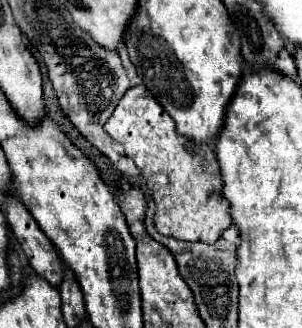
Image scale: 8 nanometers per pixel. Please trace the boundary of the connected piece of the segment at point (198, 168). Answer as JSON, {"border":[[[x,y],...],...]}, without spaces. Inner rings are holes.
{"border":[[[135,86],[125,92],[115,112],[107,120],[105,130],[115,142],[123,146],[123,154],[135,162],[135,166],[141,170],[141,176],[145,178],[147,188],[153,192],[153,200],[157,204],[155,224],[161,234],[175,236],[177,240],[189,240],[189,242],[201,240],[213,244],[221,236],[221,232],[231,226],[229,202],[225,202],[225,198],[221,196],[223,180],[219,172],[219,162],[215,160],[213,146],[193,146],[187,138],[179,136],[175,132],[173,118],[161,108],[161,104],[151,96],[151,92],[145,86]]]}

